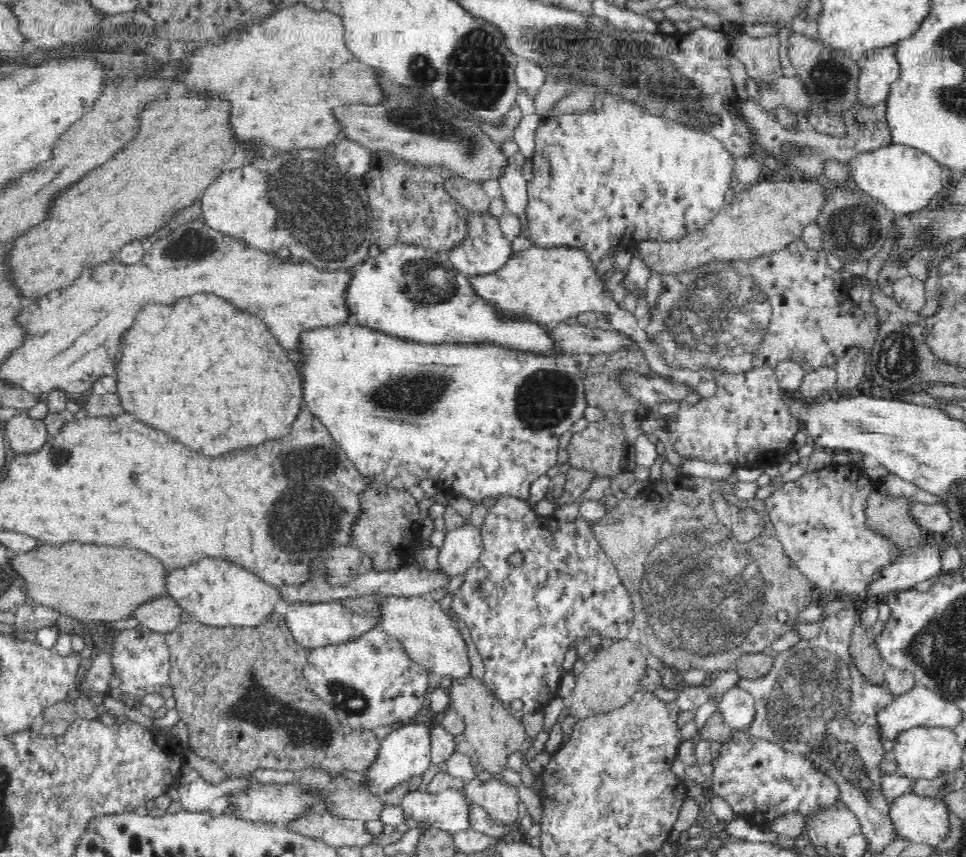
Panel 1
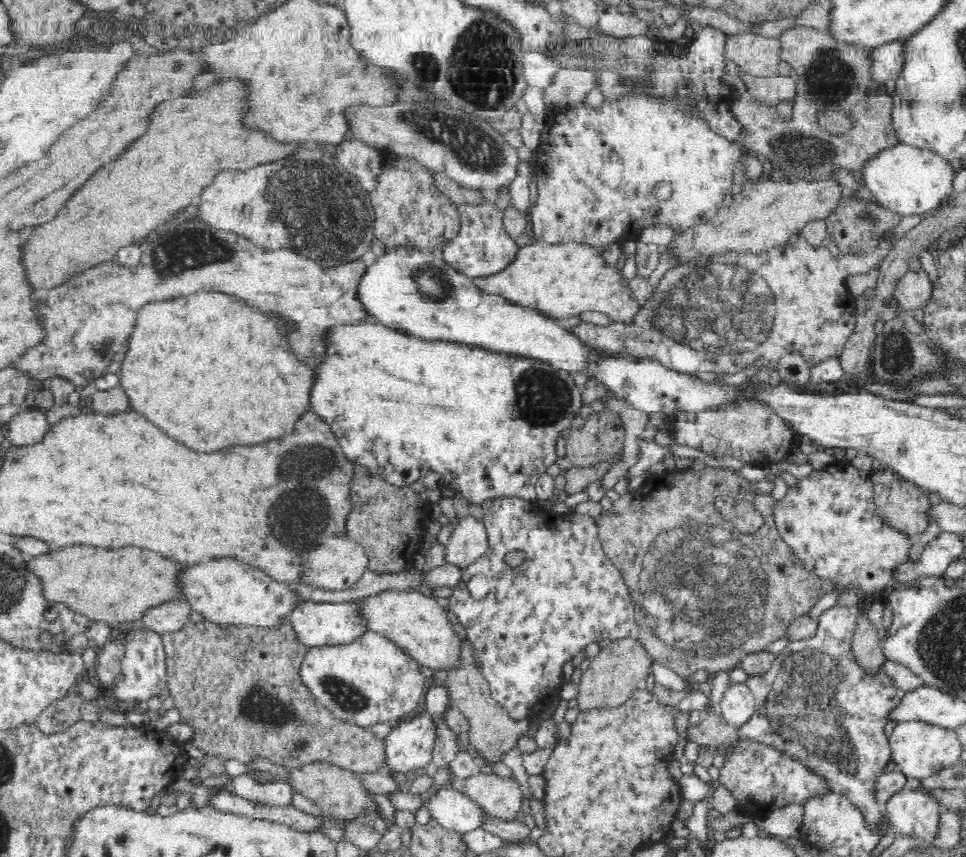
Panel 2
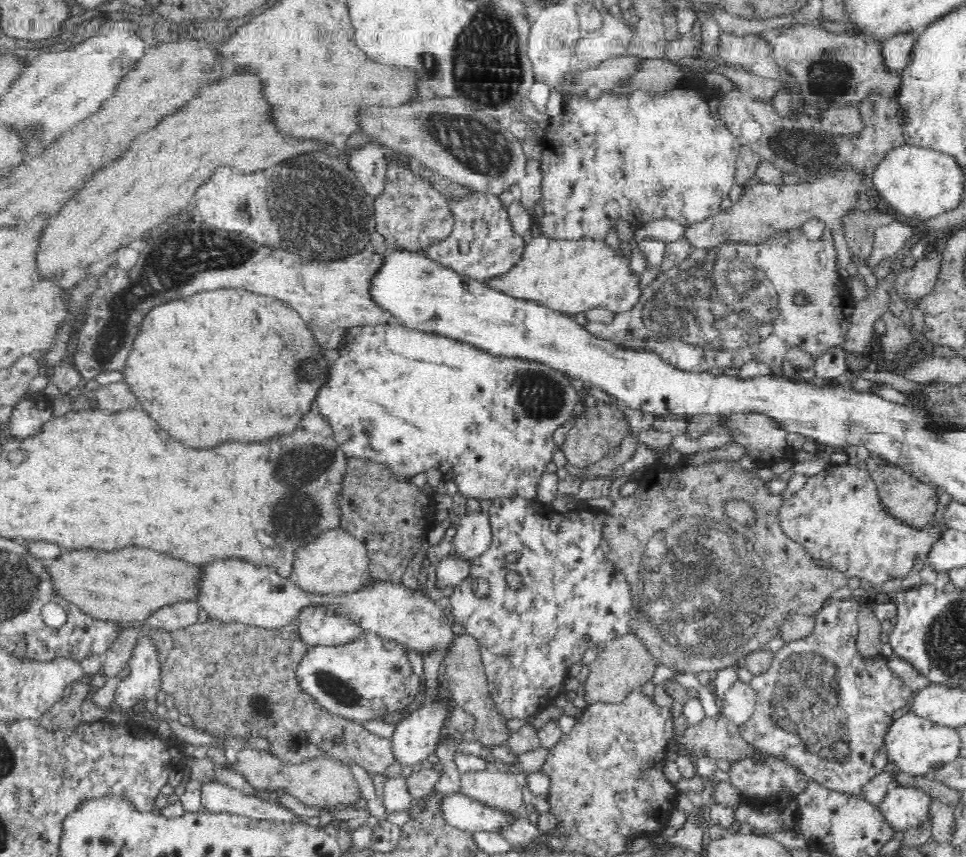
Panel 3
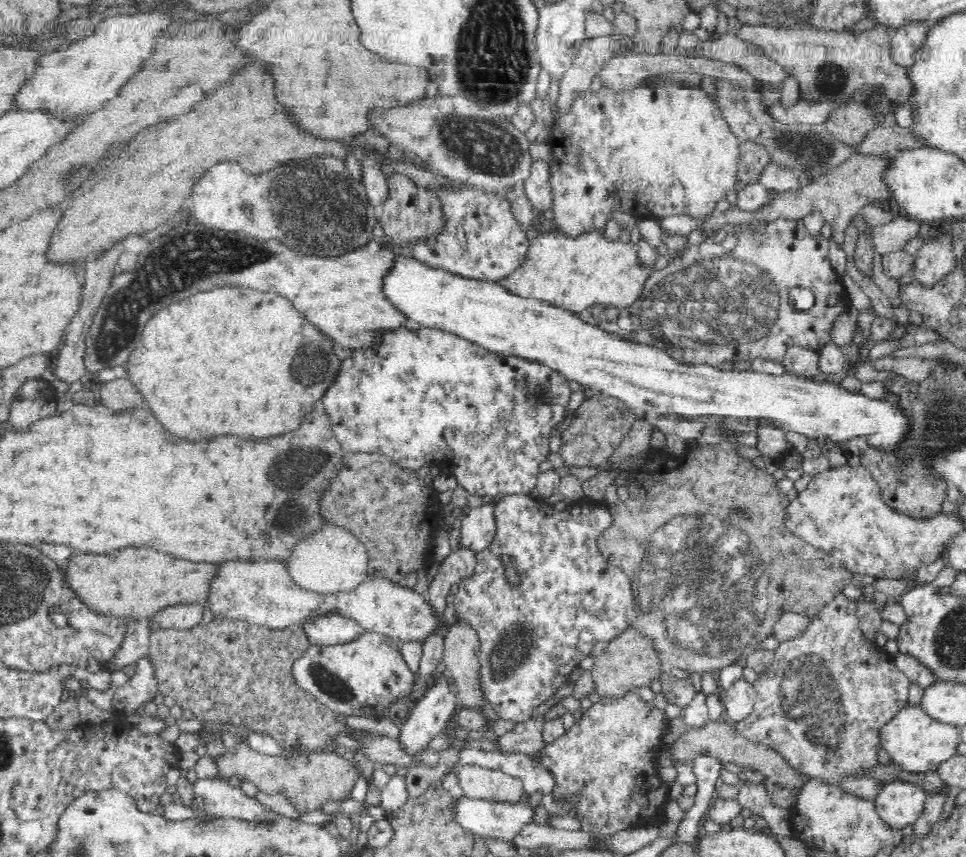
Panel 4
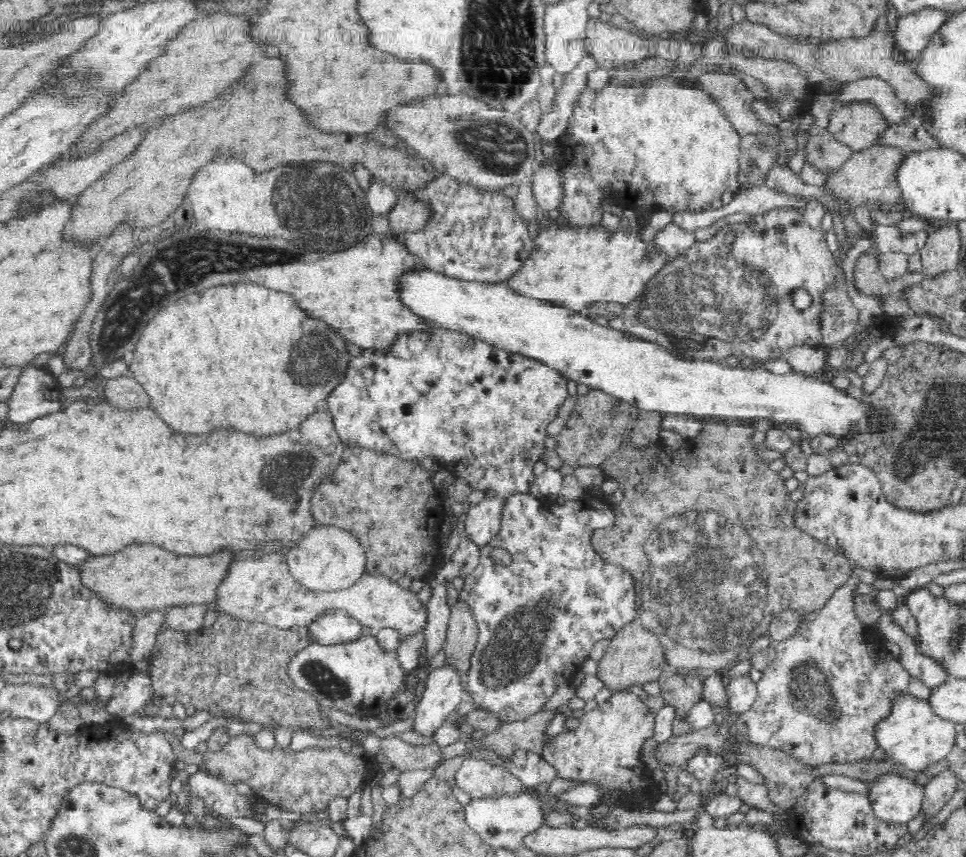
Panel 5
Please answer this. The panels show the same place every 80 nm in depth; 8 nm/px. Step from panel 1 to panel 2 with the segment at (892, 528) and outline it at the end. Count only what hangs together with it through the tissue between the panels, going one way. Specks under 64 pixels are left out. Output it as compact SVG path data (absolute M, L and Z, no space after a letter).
M873 461L872 463L867 471L875 487L878 515L882 516L887 524L908 533L911 538L916 534L922 534L931 523L931 513L933 512L933 506L930 504L930 498L928 498L929 492L917 486L915 482L906 479L900 480L896 471L891 469L874 474L876 462Z

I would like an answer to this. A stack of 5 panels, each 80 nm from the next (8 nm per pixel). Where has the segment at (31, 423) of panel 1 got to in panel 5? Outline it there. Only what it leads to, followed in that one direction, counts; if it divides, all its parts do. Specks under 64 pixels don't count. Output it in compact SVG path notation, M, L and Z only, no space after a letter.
M24 365L21 367L20 376L11 392L11 397L6 400L9 406L9 423L23 425L28 421L58 411L60 409L60 391L58 377L46 366Z

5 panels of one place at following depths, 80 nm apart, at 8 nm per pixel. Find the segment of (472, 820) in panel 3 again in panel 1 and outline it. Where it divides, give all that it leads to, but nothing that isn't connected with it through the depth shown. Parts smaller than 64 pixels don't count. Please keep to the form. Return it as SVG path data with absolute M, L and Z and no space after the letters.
M412 788L401 801L403 812L408 818L424 822L425 827L433 825L449 834L470 829L471 805L465 793L454 788L436 794Z

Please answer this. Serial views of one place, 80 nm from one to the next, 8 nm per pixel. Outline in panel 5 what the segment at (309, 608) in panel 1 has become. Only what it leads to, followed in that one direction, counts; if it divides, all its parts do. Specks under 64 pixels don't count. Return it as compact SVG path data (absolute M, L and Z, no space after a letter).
M338 611L316 618L308 628L312 642L325 645L347 643L372 633L352 617Z

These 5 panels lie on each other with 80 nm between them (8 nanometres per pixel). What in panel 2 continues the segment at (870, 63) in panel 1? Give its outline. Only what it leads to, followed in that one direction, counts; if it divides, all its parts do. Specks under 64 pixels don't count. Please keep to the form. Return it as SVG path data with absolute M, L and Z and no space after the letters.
M892 40L871 50L873 56L872 75L875 77L874 94L890 94L891 85L900 79L904 64L904 48L907 40Z

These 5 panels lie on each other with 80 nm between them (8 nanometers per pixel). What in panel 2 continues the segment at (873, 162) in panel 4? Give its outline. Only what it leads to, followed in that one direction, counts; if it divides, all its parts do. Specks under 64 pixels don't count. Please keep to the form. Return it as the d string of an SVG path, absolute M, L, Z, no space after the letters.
M827 176L818 180L795 179L772 181L761 179L747 182L735 196L735 203L722 207L717 215L706 222L693 224L674 235L669 243L670 251L678 251L679 264L691 261L698 255L723 253L730 249L758 253L800 232L811 220L825 220L840 207L844 200L844 186Z

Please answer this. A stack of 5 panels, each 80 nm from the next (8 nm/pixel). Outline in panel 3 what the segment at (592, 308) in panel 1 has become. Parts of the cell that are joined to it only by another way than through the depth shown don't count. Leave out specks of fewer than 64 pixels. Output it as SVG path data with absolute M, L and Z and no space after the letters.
M535 234L530 243L524 248L522 260L514 264L506 274L498 279L488 281L503 293L520 299L536 300L546 307L564 312L567 315L575 315L578 312L586 312L594 307L602 307L614 311L614 314L631 309L640 298L642 292L642 275L634 274L630 268L630 255L624 254L622 248L614 248L606 241L582 237L578 240L558 240L554 237L546 237L544 234Z

